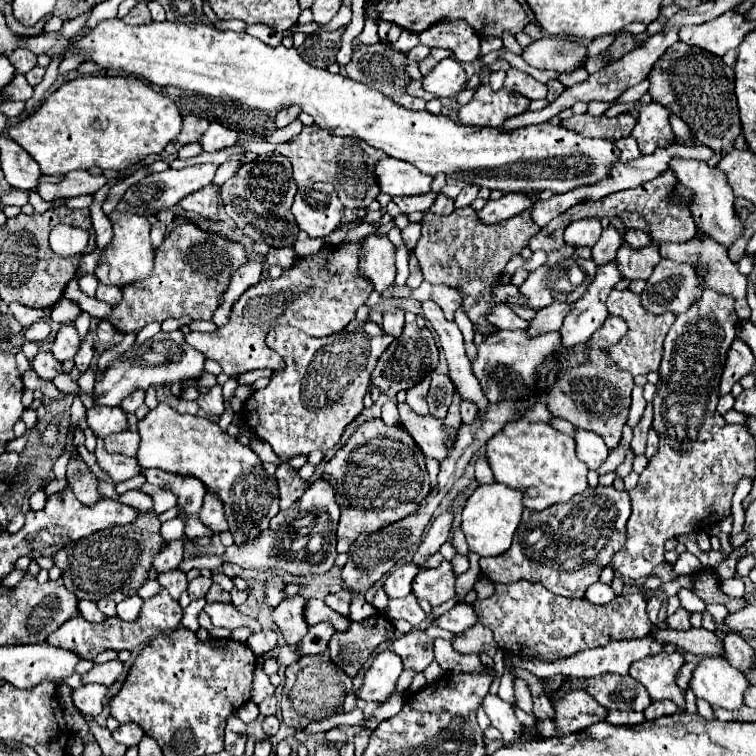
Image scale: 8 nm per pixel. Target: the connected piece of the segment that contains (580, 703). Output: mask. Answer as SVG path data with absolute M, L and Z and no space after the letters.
M582 690L568 692L552 706L556 710L554 722L558 728L558 736L580 732L580 730L604 720L608 714L606 708L596 704L596 700Z

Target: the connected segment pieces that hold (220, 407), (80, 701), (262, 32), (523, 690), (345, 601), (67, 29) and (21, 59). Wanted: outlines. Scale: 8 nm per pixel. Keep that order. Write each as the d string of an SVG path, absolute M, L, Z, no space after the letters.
M216 384L206 396L198 398L198 404L208 416L220 418L226 412L226 406L224 406L224 400L222 400L222 386Z
M84 684L72 694L72 698L82 714L98 716L104 708L104 700L108 698L108 688L104 688L102 684Z
M250 24L250 26L246 26L246 32L250 34L250 36L256 36L256 38L260 38L264 44L267 44L271 47L276 47L281 44L283 35L280 32L276 32L276 30L272 30L270 26L266 26L266 24Z
M520 678L514 680L516 704L526 713L532 713L533 699L528 684Z
M342 590L342 592L338 592L338 594L328 594L324 602L326 602L332 610L336 610L336 612L340 612L340 614L348 616L350 600L352 600L352 594L350 594L348 590Z
M84 12L84 16L78 16L76 20L68 20L68 22L64 22L60 34L62 34L62 36L74 36L78 30L84 28L84 24L86 24L88 18L90 18L90 14L92 14L92 12Z
M26 48L14 50L8 58L10 58L10 62L14 64L16 72L20 72L20 74L26 74L28 70L32 70L32 68L36 66L36 54L30 52L30 50L26 50Z

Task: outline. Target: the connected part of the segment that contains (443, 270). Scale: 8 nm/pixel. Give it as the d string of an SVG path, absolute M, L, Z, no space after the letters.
M466 206L456 208L448 216L436 216L432 212L426 212L426 218L422 222L422 238L418 240L414 252L422 268L424 280L428 280L430 284L444 284L460 290L466 316L484 336L496 332L496 326L486 320L492 310L488 306L494 296L492 290L496 286L502 286L500 278L510 258L514 254L520 254L520 250L528 246L528 240L536 232L540 232L540 226L536 226L530 212L532 210L520 212L518 216L512 216L500 224L484 224L478 218L478 212L472 206Z

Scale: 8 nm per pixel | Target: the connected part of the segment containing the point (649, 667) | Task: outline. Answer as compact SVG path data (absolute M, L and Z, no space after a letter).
M660 652L640 662L634 662L630 666L630 676L648 690L652 700L672 700L678 704L680 712L684 712L684 690L676 684L676 676L684 662L686 660L682 652Z

